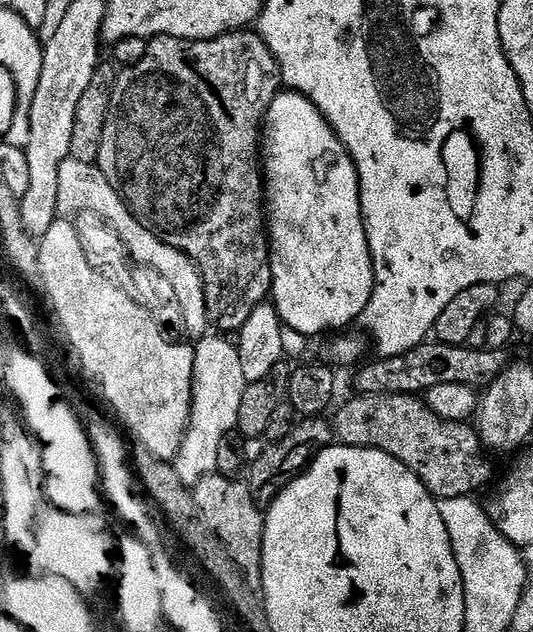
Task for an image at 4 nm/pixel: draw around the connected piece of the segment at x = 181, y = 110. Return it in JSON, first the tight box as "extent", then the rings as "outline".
{"extent":[98,29,281,332],"outline":[[[241,29],[229,31],[227,35],[220,35],[216,39],[175,39],[158,35],[147,40],[148,48],[141,60],[125,66],[119,72],[113,95],[110,97],[109,113],[102,132],[101,153],[98,162],[100,172],[114,185],[114,189],[122,197],[122,201],[130,209],[130,213],[154,237],[158,237],[166,245],[186,253],[196,262],[200,276],[204,278],[204,292],[206,293],[206,313],[209,324],[216,327],[217,332],[239,332],[246,321],[250,321],[250,313],[258,309],[258,305],[265,302],[272,293],[272,260],[270,258],[270,240],[266,226],[266,196],[264,193],[264,176],[262,174],[262,128],[264,114],[272,104],[272,98],[278,94],[278,84],[281,82],[280,66],[270,53],[266,41],[255,30]]]}

